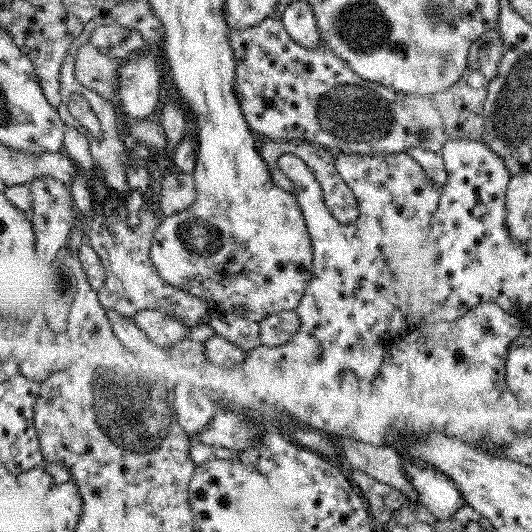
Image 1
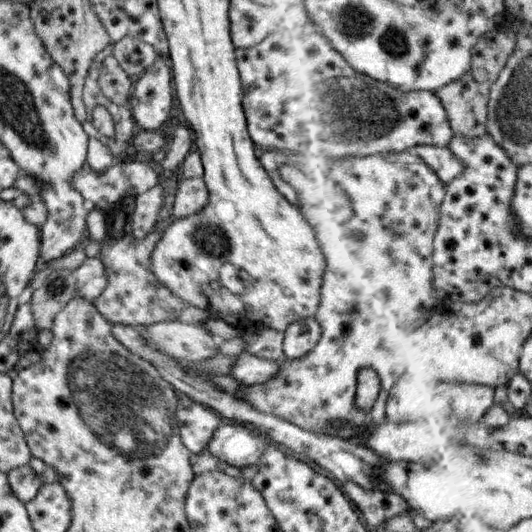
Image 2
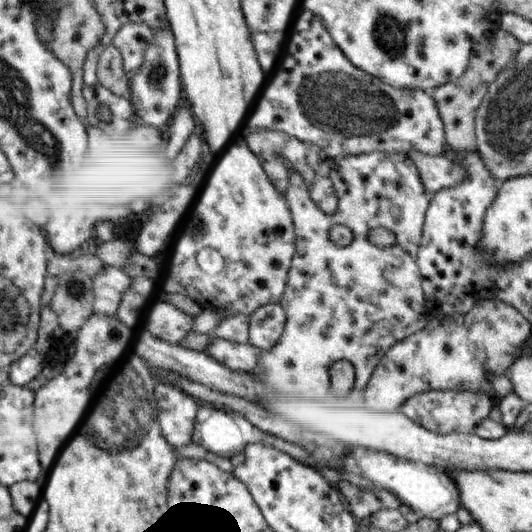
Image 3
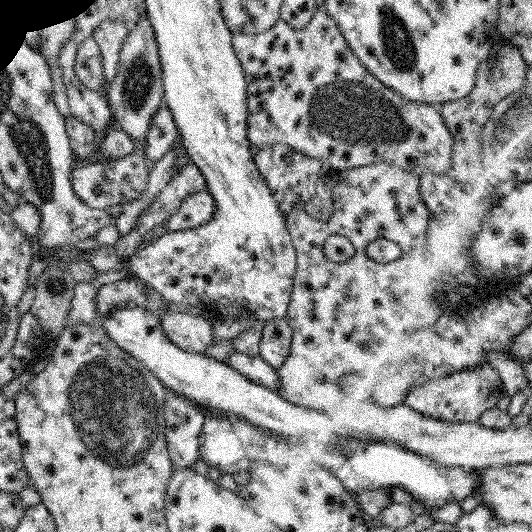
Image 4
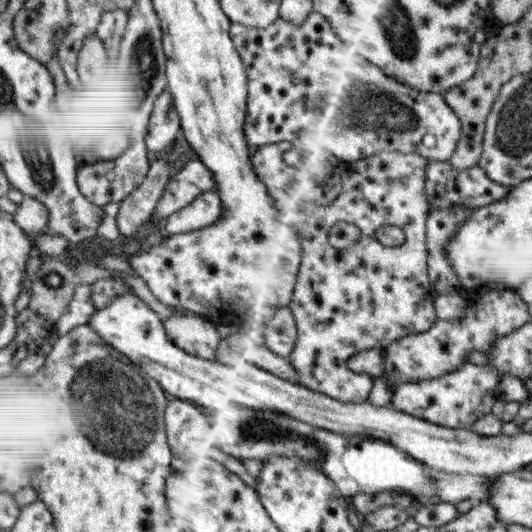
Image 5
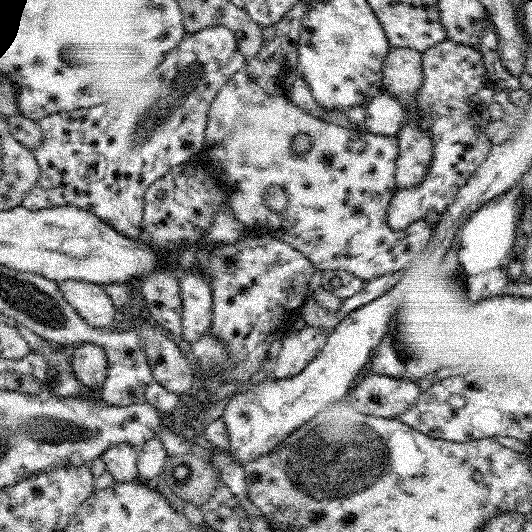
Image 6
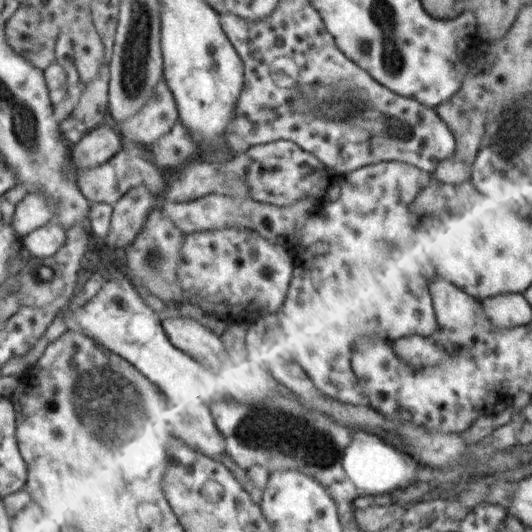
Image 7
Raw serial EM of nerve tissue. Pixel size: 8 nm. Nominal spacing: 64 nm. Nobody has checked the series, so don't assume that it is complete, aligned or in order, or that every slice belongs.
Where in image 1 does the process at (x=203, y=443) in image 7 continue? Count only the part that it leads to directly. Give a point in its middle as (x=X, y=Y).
(x=194, y=411)

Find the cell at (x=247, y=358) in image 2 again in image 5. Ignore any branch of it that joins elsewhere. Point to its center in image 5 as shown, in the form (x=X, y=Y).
(x=260, y=358)

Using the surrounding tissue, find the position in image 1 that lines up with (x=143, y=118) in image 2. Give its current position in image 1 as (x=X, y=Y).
(x=126, y=106)

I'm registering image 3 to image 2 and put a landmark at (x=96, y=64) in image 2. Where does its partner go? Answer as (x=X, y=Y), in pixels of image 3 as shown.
(x=99, y=57)

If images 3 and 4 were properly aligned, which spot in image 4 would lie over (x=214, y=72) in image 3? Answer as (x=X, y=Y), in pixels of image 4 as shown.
(x=196, y=84)

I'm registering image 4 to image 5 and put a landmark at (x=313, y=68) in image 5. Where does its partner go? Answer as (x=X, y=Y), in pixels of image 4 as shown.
(x=314, y=62)

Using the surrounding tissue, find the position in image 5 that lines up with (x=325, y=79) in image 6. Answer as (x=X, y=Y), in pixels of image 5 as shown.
(x=456, y=242)

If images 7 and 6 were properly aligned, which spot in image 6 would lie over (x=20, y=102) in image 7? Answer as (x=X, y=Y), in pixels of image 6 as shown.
(x=17, y=424)

